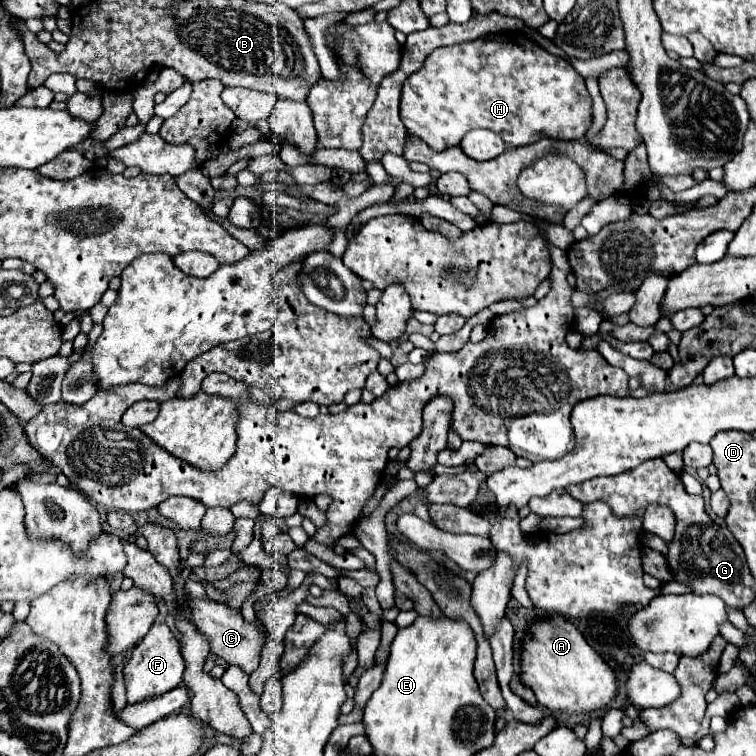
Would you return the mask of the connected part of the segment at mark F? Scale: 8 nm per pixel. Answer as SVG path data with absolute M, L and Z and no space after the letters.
M153 624L141 644L135 648L131 662L125 666L125 688L127 688L127 702L135 704L145 698L169 692L181 684L181 676L185 670L185 660L179 650L179 640L173 636L167 624Z

